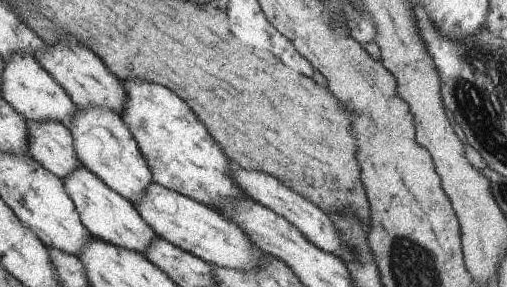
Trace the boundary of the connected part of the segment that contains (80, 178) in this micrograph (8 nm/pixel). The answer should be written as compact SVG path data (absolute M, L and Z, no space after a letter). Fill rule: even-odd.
M84 166L79 167L75 173L64 180L66 193L71 197L79 218L90 235L101 241L107 241L109 245L131 249L141 255L149 251L153 245L153 239L157 239L157 233L143 221L136 207L119 193L112 191L97 175L94 175Z

